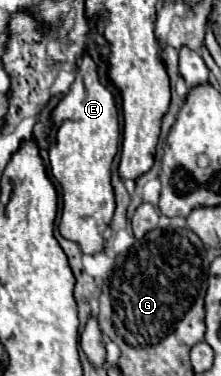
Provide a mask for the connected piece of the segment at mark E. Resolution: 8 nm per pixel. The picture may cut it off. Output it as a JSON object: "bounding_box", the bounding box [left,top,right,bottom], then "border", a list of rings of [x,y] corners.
{"bounding_box":[50,53,120,255],"border":[[[84,53],[84,57],[78,63],[76,79],[72,83],[72,89],[64,95],[60,105],[52,113],[54,119],[54,135],[50,139],[50,167],[52,175],[62,187],[62,219],[58,225],[58,231],[64,239],[74,241],[84,255],[98,255],[104,253],[104,231],[110,225],[110,219],[116,209],[114,201],[114,187],[112,187],[112,161],[118,151],[118,137],[120,137],[120,125],[118,125],[118,111],[114,105],[112,93],[100,85],[96,63],[90,55]]]}

